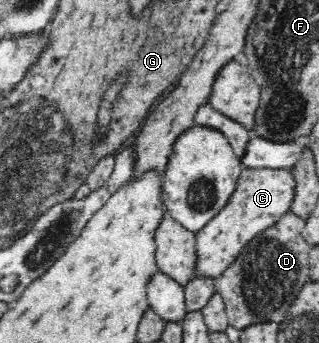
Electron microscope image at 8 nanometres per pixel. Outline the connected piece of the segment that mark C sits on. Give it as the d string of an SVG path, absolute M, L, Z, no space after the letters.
M244 168L228 204L200 232L196 232L198 264L194 270L195 278L218 279L250 240L280 222L290 211L295 188L296 179L290 168Z

